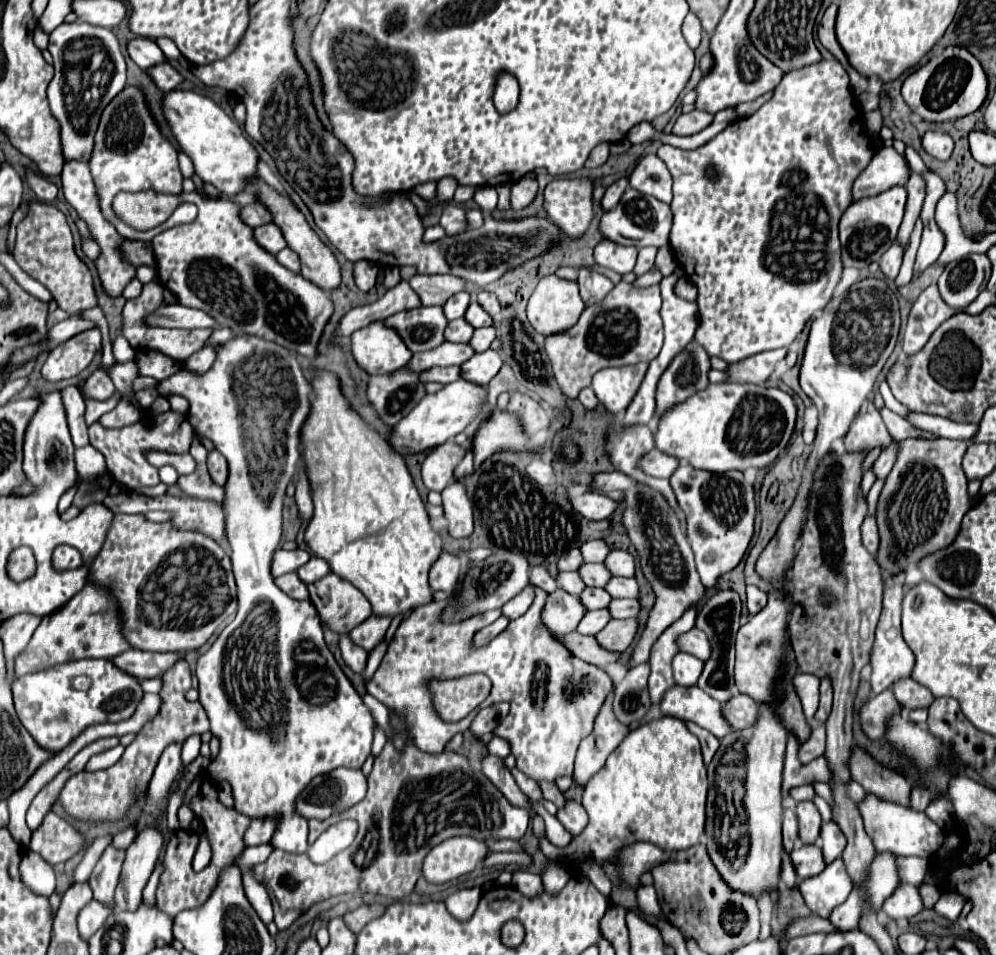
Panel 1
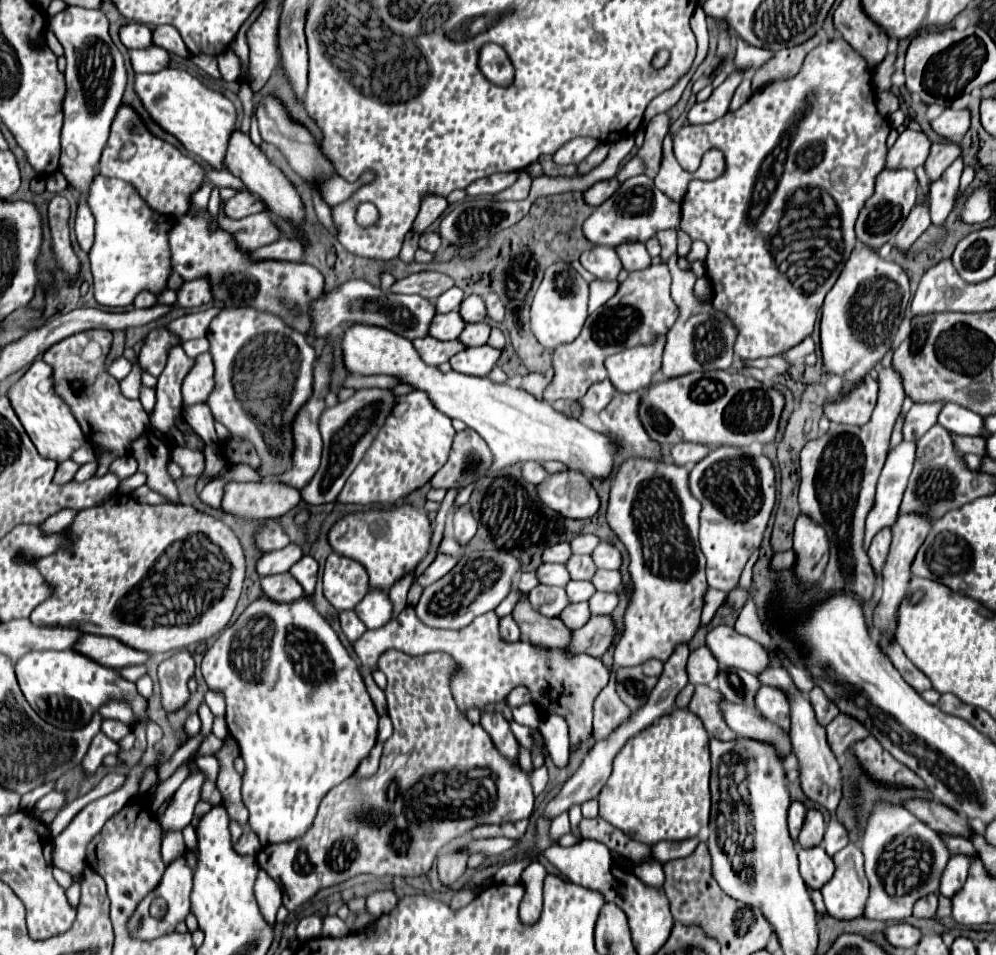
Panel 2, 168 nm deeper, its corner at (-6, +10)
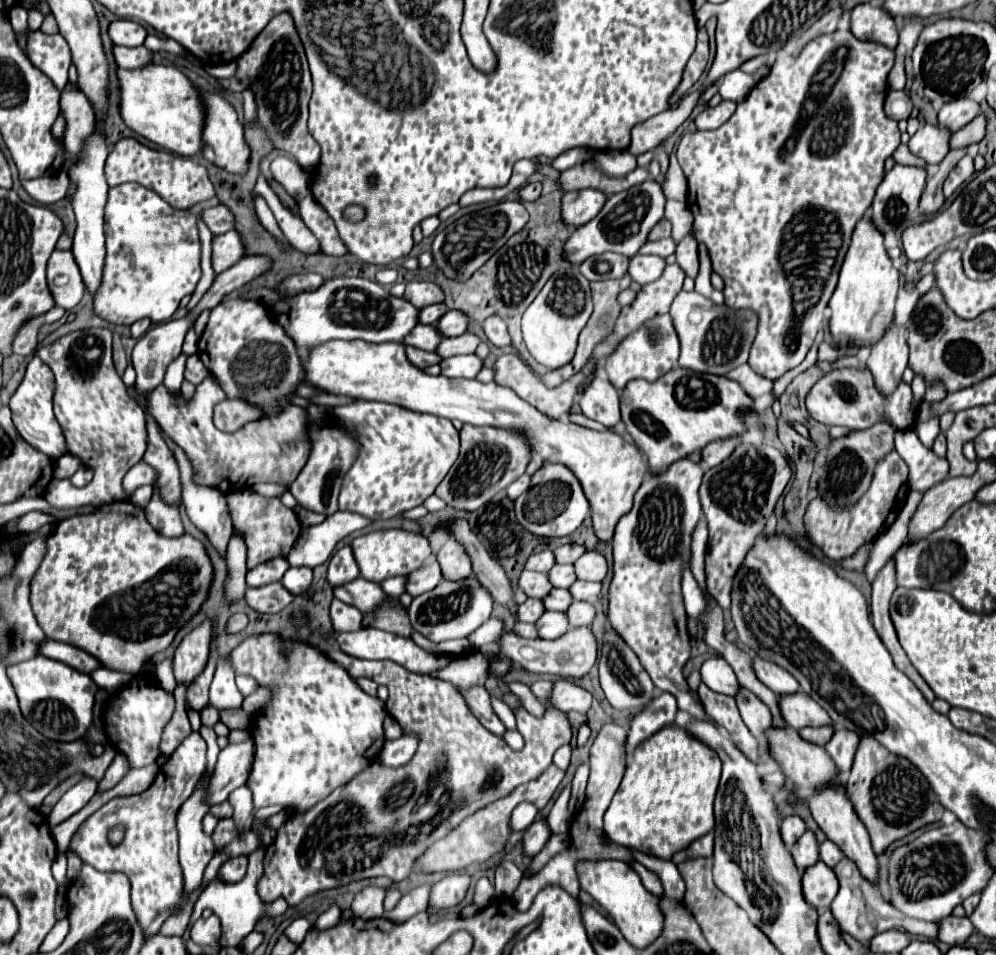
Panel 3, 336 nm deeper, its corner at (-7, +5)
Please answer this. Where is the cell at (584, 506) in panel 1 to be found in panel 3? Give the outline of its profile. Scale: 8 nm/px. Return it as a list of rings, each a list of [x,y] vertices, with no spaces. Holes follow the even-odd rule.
[[[544,461],[540,469],[532,475],[530,489],[514,501],[514,511],[516,511],[518,523],[532,535],[566,537],[582,525],[584,517],[590,511],[590,505],[584,497],[580,481],[574,477],[574,473],[566,465]]]

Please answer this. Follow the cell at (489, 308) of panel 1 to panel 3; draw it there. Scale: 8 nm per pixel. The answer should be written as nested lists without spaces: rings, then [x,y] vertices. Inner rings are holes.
[[[488,317],[484,323],[484,333],[488,337],[488,343],[494,347],[508,347],[512,345],[506,323],[500,317]]]

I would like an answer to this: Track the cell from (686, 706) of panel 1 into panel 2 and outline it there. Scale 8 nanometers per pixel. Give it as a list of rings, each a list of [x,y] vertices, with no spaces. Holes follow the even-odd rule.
[[[725,698],[719,700],[719,710],[723,714],[723,720],[727,726],[737,732],[739,736],[745,738],[755,738],[755,740],[765,740],[769,744],[777,746],[777,752],[781,756],[787,756],[791,752],[791,740],[781,728],[765,720],[753,706],[743,706],[743,704],[733,704],[727,702]]]

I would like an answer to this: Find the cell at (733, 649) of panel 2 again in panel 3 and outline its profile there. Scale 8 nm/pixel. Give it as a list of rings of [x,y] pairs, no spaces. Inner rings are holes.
[[[756,657],[754,669],[756,669],[758,679],[778,695],[792,695],[792,693],[800,691],[798,681],[786,669],[778,667],[778,665],[770,665],[770,663]]]

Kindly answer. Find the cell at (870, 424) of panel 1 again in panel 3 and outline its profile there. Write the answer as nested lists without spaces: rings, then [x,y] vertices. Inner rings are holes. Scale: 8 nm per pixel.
[[[848,367],[834,369],[822,375],[806,395],[806,409],[816,421],[824,423],[826,427],[842,425],[852,429],[868,429],[879,421],[889,421],[896,429],[910,429],[914,425],[912,417],[918,415],[918,403],[914,401],[912,387],[908,383],[900,381],[900,385],[890,395],[882,395],[876,389],[874,377],[868,369],[848,369]]]

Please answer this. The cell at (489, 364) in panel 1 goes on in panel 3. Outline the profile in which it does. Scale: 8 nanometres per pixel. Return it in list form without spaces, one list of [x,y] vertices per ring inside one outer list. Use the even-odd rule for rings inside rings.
[[[456,355],[440,361],[440,369],[442,369],[440,373],[450,379],[458,379],[458,377],[474,379],[480,367],[482,367],[482,359],[478,359],[476,355]]]

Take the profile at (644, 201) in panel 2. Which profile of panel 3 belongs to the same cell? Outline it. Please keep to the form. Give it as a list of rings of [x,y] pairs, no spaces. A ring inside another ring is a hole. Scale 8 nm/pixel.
[[[652,179],[644,181],[642,185],[636,185],[634,189],[628,189],[610,197],[604,209],[590,223],[572,231],[572,235],[564,245],[562,257],[572,265],[580,265],[588,257],[600,255],[606,251],[620,253],[624,257],[634,257],[638,249],[646,243],[646,235],[650,233],[650,229],[662,219],[664,203],[666,203],[666,197],[660,183]]]

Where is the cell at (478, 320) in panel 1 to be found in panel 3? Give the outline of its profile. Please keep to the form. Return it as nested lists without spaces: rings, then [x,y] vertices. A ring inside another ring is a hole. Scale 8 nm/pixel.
[[[446,311],[436,323],[436,329],[442,337],[458,337],[466,331],[466,327],[468,319],[460,311]]]

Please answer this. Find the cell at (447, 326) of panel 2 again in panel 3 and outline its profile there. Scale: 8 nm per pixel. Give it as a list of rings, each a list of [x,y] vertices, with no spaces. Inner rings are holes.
[[[416,325],[406,337],[404,337],[404,345],[412,345],[424,351],[436,351],[438,343],[442,339],[438,337],[438,331],[432,325]]]

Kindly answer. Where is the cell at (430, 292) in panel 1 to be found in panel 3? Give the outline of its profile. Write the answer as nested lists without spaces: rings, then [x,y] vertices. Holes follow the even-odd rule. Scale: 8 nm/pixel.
[[[412,281],[406,285],[406,293],[404,299],[408,303],[412,303],[416,309],[434,305],[434,303],[442,303],[444,301],[444,293],[436,283],[428,283],[428,281]]]

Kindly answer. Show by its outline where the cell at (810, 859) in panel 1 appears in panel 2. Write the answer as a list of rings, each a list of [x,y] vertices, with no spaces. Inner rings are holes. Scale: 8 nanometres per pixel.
[[[813,846],[799,852],[799,870],[805,884],[809,888],[819,890],[821,884],[825,884],[829,876],[833,876],[835,866],[833,866],[833,860],[823,850],[823,846]]]

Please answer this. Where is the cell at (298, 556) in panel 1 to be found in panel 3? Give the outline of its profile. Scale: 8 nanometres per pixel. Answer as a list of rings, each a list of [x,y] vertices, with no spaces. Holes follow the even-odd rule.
[[[282,557],[270,559],[266,563],[260,563],[258,567],[250,569],[246,573],[246,585],[248,587],[262,587],[262,585],[268,585],[268,583],[280,581],[288,567],[290,565],[286,565],[286,559],[282,559]]]

